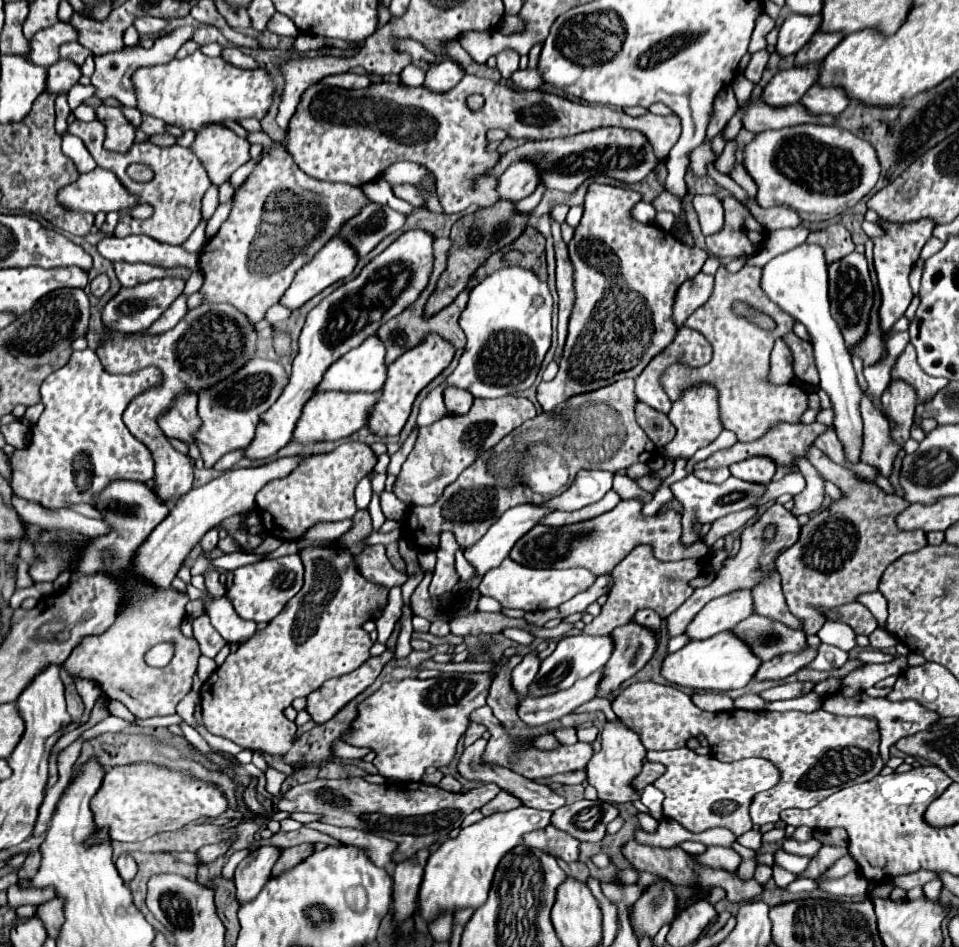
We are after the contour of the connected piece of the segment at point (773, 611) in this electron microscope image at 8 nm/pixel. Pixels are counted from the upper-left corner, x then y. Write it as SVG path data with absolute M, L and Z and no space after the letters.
M772 573L766 581L756 585L752 589L752 595L754 595L754 611L758 611L762 617L770 617L772 621L782 621L792 629L802 629L802 621L788 611L778 573Z

